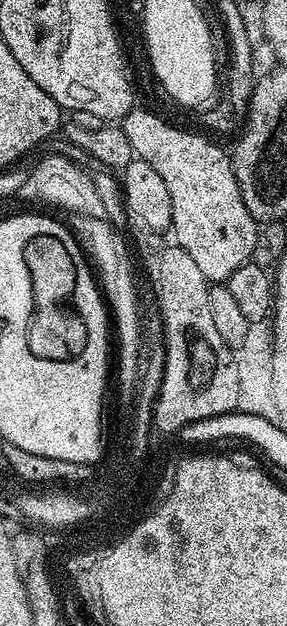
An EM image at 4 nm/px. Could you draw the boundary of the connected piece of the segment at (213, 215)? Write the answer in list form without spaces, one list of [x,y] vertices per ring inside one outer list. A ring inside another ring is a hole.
[[[140,105],[133,106],[132,110],[124,116],[122,126],[126,133],[127,139],[130,140],[130,149],[135,158],[146,161],[152,166],[156,172],[162,177],[162,182],[165,183],[167,191],[170,193],[170,205],[172,206],[172,226],[171,234],[176,234],[175,242],[182,249],[186,249],[186,253],[190,253],[190,258],[198,264],[198,269],[202,273],[202,277],[206,277],[209,284],[224,285],[227,284],[228,278],[236,269],[242,265],[246,265],[257,254],[258,251],[258,224],[256,218],[250,213],[250,209],[246,209],[246,201],[242,201],[242,193],[238,181],[234,177],[234,169],[232,168],[232,160],[227,150],[223,151],[216,143],[211,143],[208,139],[203,139],[200,135],[195,135],[192,131],[183,131],[180,127],[175,127],[172,123],[167,123],[160,115],[155,115],[152,111],[143,111]]]

